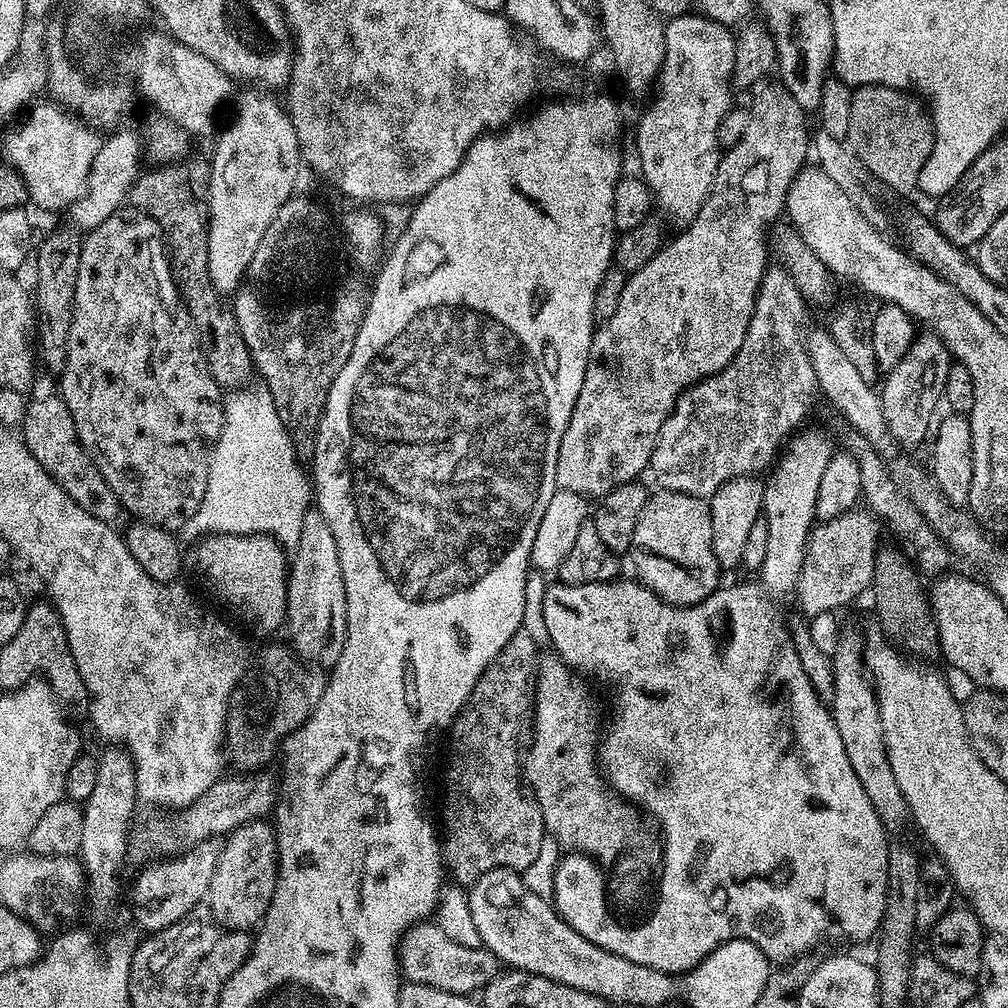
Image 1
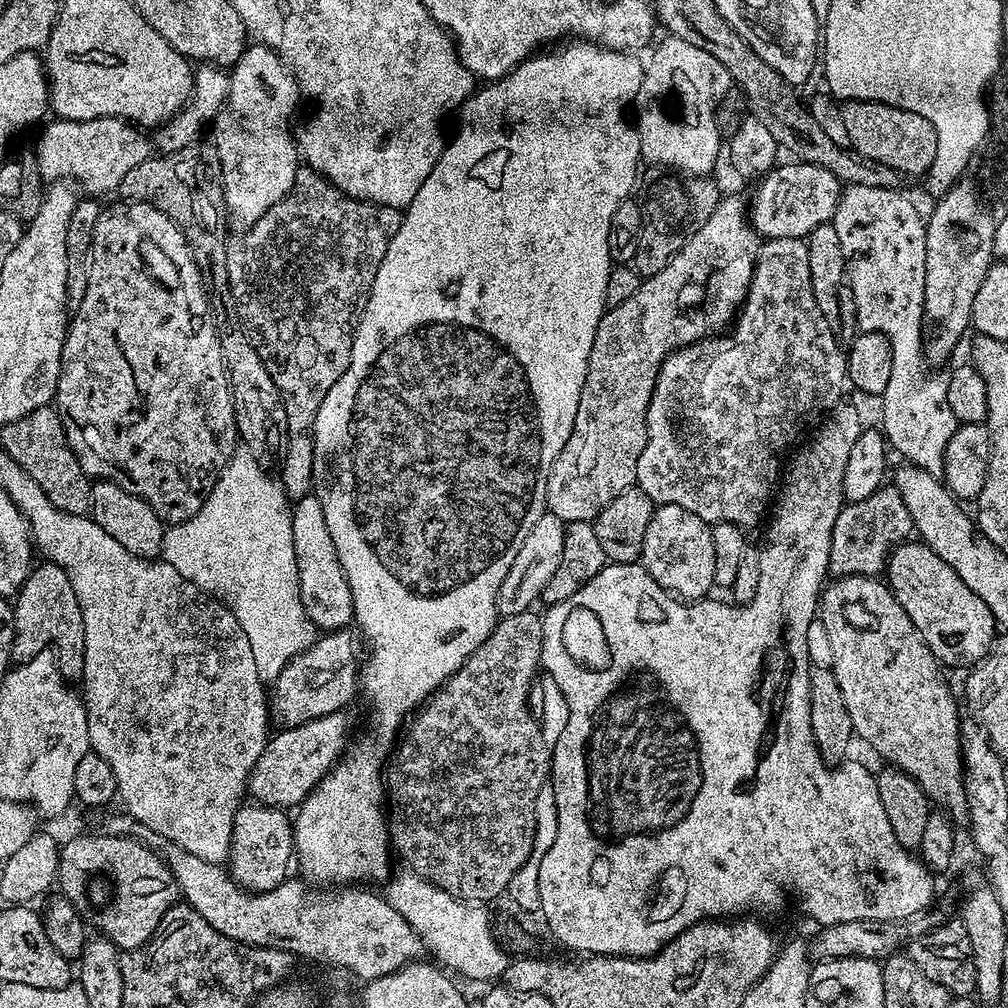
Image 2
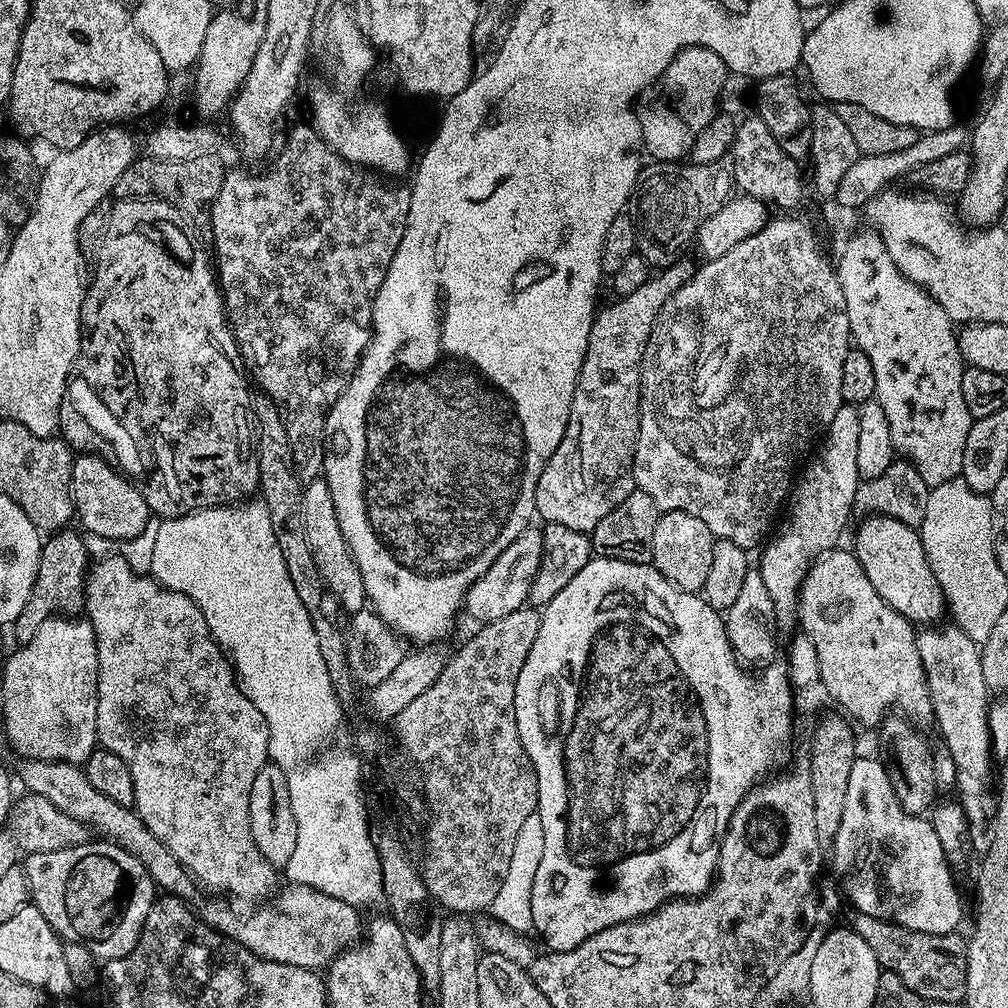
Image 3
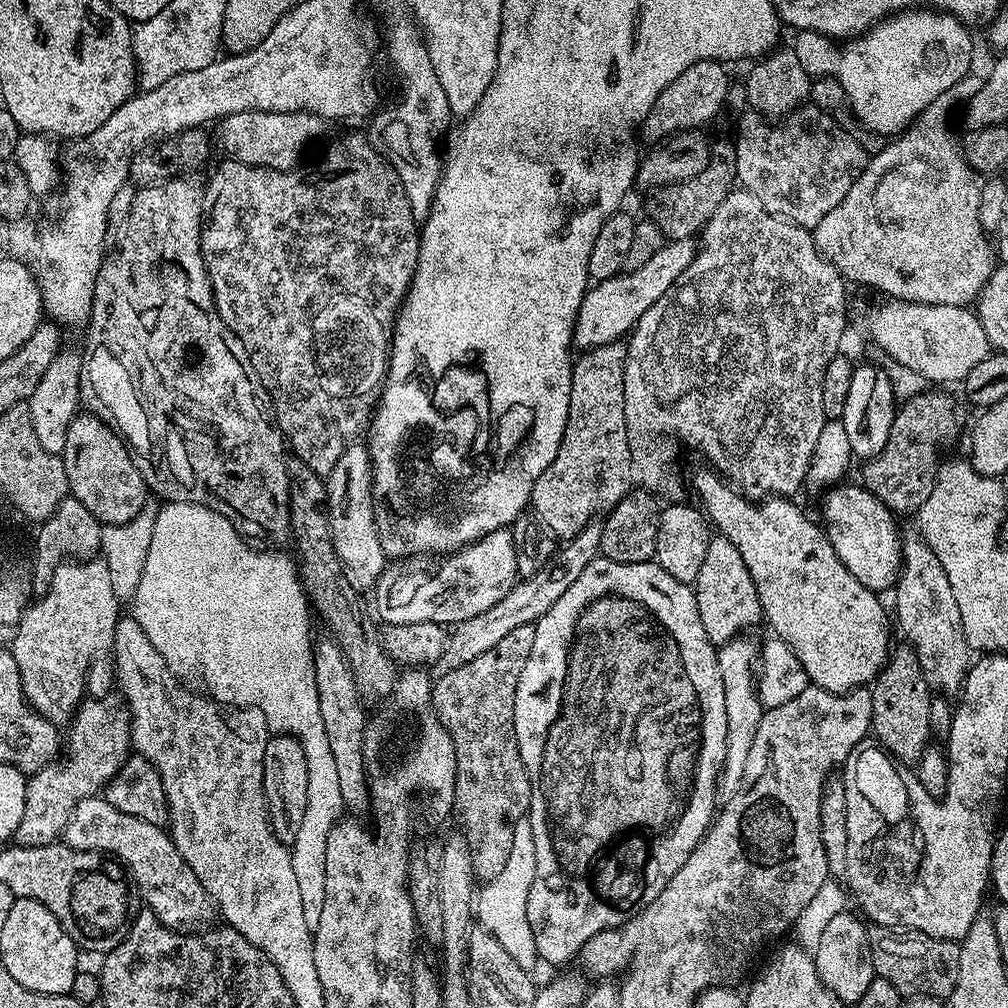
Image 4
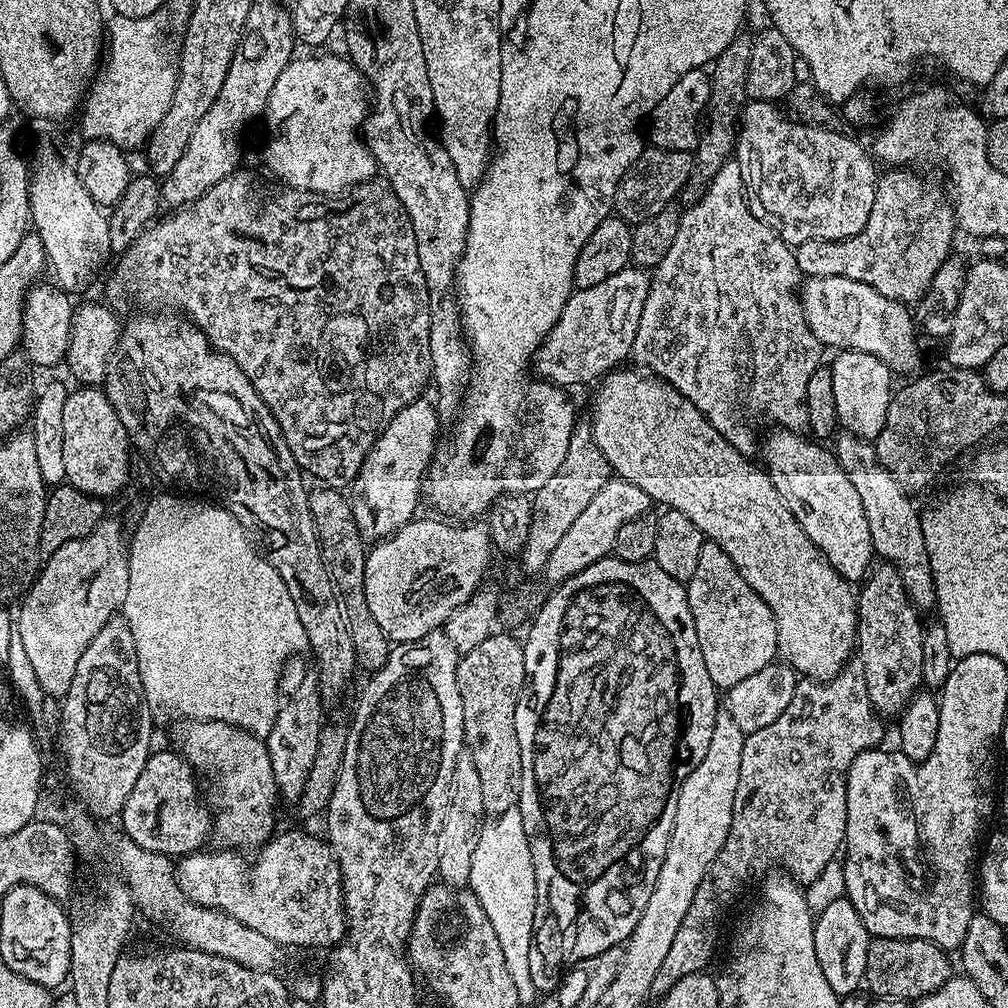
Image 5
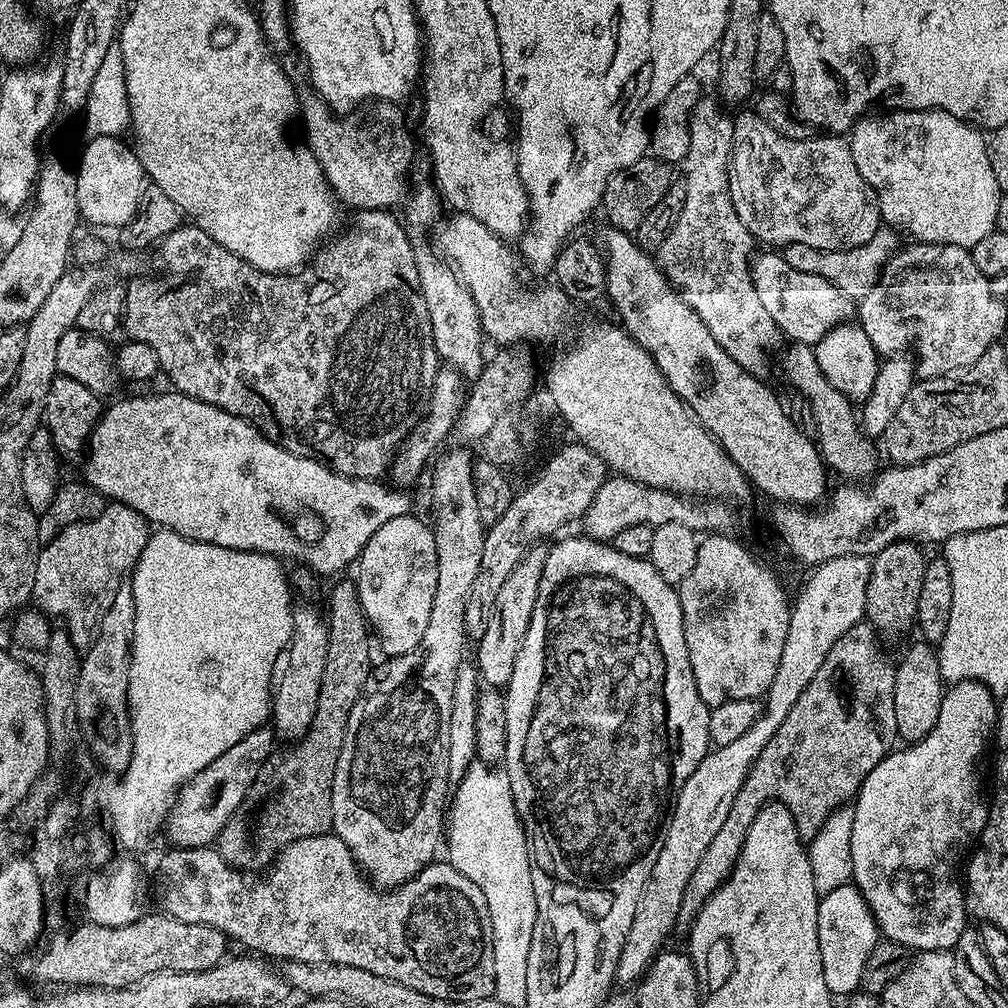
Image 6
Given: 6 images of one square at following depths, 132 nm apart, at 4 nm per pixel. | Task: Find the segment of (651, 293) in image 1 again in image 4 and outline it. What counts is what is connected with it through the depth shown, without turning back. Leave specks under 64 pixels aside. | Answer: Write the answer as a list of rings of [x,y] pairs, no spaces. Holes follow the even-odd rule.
[[[623,343],[603,344],[597,348],[589,348],[581,351],[575,357],[572,365],[572,381],[570,382],[570,410],[566,418],[566,430],[562,434],[562,442],[558,446],[558,454],[554,458],[554,462],[550,462],[550,466],[546,466],[546,470],[542,470],[542,474],[538,474],[538,482],[534,482],[534,490],[530,501],[531,511],[536,511],[536,516],[553,532],[556,536],[564,536],[560,538],[571,538],[578,535],[588,524],[593,523],[597,518],[603,517],[611,512],[614,506],[618,506],[618,502],[622,502],[622,498],[627,492],[631,492],[634,487],[632,481],[632,472],[634,476],[634,465],[632,463],[632,451],[630,450],[630,442],[626,434],[626,414],[624,413],[624,359],[628,353],[627,347]]]

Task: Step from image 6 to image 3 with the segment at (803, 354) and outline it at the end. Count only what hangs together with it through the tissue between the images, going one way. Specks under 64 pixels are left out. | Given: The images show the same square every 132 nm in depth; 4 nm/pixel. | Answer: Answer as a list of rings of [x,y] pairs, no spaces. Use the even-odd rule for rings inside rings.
[[[955,623],[940,627],[924,626],[917,631],[918,658],[922,658],[930,690],[934,724],[940,727],[943,747],[950,750],[958,769],[956,792],[960,805],[968,815],[968,823],[979,826],[996,810],[992,731],[988,725],[990,689],[986,678],[982,678],[981,645],[975,644]]]

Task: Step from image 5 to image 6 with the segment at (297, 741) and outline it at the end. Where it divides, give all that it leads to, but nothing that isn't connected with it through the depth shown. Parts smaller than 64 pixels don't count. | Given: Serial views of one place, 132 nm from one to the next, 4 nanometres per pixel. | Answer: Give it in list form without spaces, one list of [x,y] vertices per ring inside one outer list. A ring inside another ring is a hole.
[[[312,602],[300,603],[292,610],[292,637],[288,647],[276,660],[270,713],[275,735],[285,736],[288,742],[295,742],[305,736],[314,722],[314,712],[318,710],[318,690],[322,690],[322,670],[326,670],[328,649],[328,621],[325,613],[321,609],[319,612]]]

